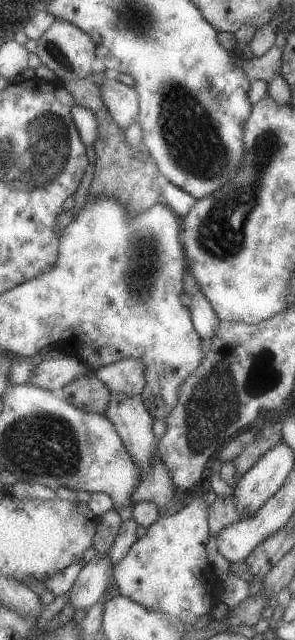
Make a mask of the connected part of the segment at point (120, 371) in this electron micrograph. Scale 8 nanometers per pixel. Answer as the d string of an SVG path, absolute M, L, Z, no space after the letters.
M125 358L111 365L96 369L94 376L105 385L110 394L118 398L140 395L144 379L139 358Z

